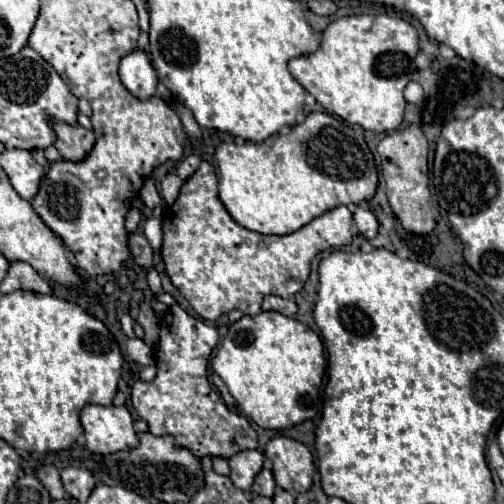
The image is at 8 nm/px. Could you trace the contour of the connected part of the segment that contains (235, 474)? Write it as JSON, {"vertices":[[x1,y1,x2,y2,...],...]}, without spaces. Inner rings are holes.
{"vertices":[[246,449,246,451,240,451,240,453,232,455,228,459,232,483,242,491,250,491,256,473,262,469,262,463,264,463,264,457,262,457,260,451]]}

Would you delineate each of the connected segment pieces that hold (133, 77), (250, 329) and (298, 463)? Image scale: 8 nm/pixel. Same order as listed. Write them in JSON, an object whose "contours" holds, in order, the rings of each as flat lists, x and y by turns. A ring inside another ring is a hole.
{"contours":[[[132,51,120,61,120,79,124,87,140,101,150,99,156,93,158,75,144,51]],[[260,311,258,315,244,315,228,327,228,335,222,339,214,359,212,369,222,377,230,395,236,401,238,413,252,419,258,427,264,429,288,429,302,421,314,419,322,409,320,385,326,371,324,345,320,337,304,323,286,317,276,311]],[[280,435,266,443,264,455,272,461,272,473,278,487,292,493,304,493,310,489,314,459,306,445]]]}

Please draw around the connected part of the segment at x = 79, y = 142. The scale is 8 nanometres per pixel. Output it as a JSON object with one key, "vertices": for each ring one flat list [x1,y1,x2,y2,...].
{"vertices":[[48,117,48,123,52,125,52,129,56,133,54,147,58,149,62,159,80,161,92,149,94,135,92,135,92,131,84,129,82,125,70,125,66,121,56,121,52,117]]}

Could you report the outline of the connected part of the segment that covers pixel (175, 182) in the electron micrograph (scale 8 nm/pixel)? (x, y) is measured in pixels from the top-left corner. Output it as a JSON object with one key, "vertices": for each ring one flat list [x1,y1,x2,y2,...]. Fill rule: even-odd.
{"vertices":[[168,173,164,177,164,181,160,183,160,195,166,201,166,205,172,205,176,201,180,187,182,187,182,179,176,173]]}

